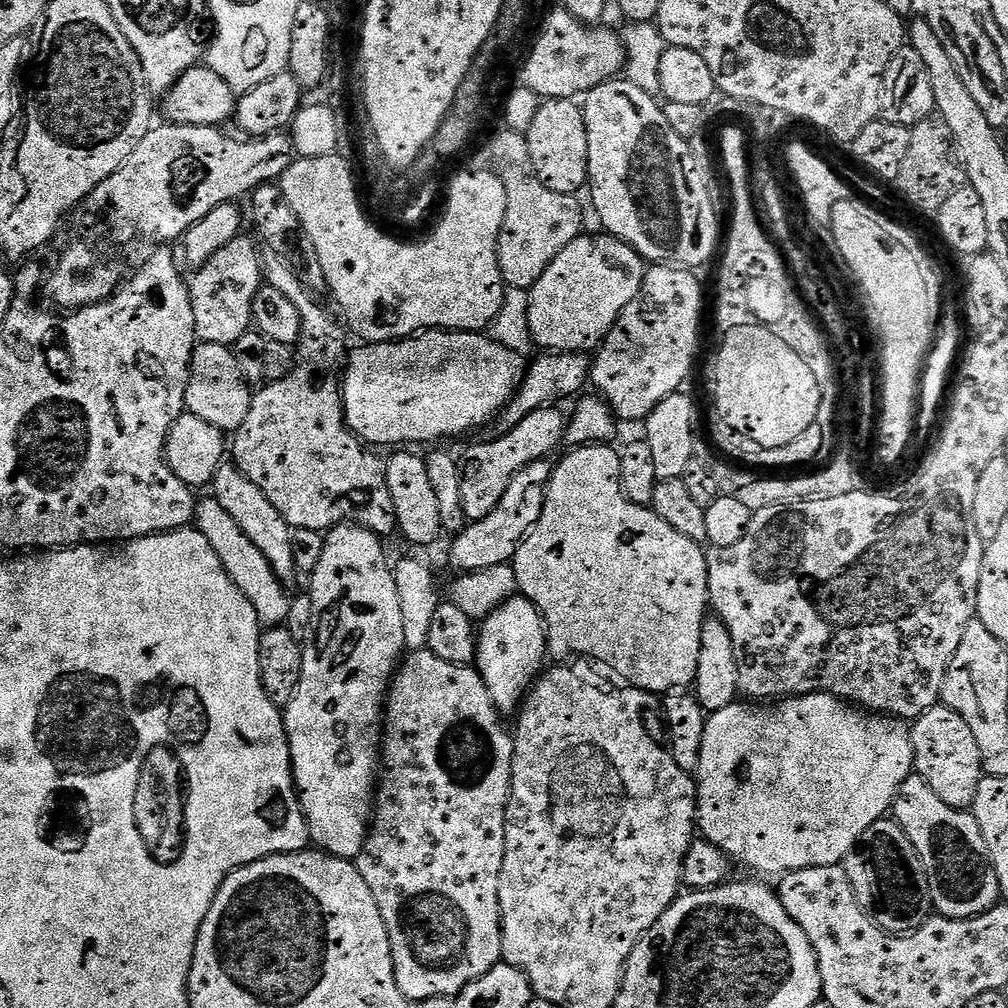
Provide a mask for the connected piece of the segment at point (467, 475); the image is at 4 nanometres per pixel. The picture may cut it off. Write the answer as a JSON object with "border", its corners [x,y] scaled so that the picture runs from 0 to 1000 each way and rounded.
{"border":[[[545,403],[535,409],[528,409],[522,415],[518,415],[518,419],[514,419],[514,423],[510,423],[505,429],[493,432],[492,440],[472,440],[469,444],[464,444],[460,448],[460,460],[455,461],[456,465],[456,504],[460,508],[461,517],[467,518],[482,514],[482,510],[486,510],[486,506],[490,506],[490,502],[494,502],[494,498],[498,498],[498,490],[502,490],[502,482],[506,482],[506,474],[510,474],[510,470],[514,470],[514,466],[518,466],[528,458],[534,458],[541,454],[547,453],[548,444],[552,444],[562,437],[562,413],[552,409],[551,404]]]}

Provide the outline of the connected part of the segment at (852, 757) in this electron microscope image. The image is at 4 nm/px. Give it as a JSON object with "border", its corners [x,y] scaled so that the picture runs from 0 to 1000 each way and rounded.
{"border":[[[809,687],[804,690],[782,692],[769,700],[751,700],[746,696],[731,696],[716,704],[705,707],[698,715],[696,728],[696,744],[692,752],[692,760],[688,767],[690,780],[690,813],[697,832],[711,838],[719,849],[755,865],[758,869],[777,870],[779,867],[800,863],[801,861],[823,861],[832,858],[849,840],[849,836],[871,814],[882,809],[889,796],[889,789],[894,780],[906,769],[905,727],[902,719],[892,712],[876,708],[862,708],[852,701],[828,690],[820,690],[817,687]]]}

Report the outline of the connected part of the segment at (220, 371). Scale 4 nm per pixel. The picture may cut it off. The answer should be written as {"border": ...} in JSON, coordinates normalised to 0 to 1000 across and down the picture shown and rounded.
{"border":[[[195,340],[190,347],[190,359],[183,383],[184,406],[223,431],[233,431],[240,419],[244,419],[252,392],[251,386],[246,386],[245,379],[238,374],[238,365],[230,348],[225,341]]]}

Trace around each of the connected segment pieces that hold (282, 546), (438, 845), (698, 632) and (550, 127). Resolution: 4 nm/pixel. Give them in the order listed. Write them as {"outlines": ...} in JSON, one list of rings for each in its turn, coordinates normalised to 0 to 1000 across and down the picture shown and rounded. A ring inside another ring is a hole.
{"outlines":[[[[230,458],[219,460],[215,468],[210,471],[209,484],[209,491],[220,502],[220,506],[224,506],[224,510],[228,510],[228,514],[232,514],[232,518],[238,523],[240,530],[244,530],[244,534],[248,534],[248,538],[252,538],[252,542],[256,542],[256,546],[260,546],[260,550],[268,558],[268,562],[279,579],[289,581],[293,575],[296,575],[296,568],[292,562],[292,546],[290,545],[291,525],[286,523],[280,510],[276,510],[276,506],[272,506],[268,494],[264,494],[264,490],[260,490],[260,486],[256,486],[256,482],[252,482],[252,478],[248,478],[248,474],[244,474],[244,470],[240,470]]],[[[418,645],[402,650],[399,658],[393,664],[393,670],[389,673],[383,691],[381,709],[379,711],[379,761],[375,766],[375,781],[371,786],[371,805],[367,814],[365,829],[361,833],[361,841],[357,844],[357,848],[353,850],[351,856],[361,872],[363,879],[367,881],[367,887],[371,889],[371,895],[379,907],[379,915],[385,924],[387,942],[389,943],[389,957],[391,958],[391,970],[393,971],[393,983],[400,991],[406,994],[412,994],[412,992],[433,992],[436,988],[451,990],[455,988],[459,980],[466,974],[478,970],[478,966],[485,964],[491,956],[497,955],[500,947],[500,943],[498,942],[498,923],[496,921],[494,875],[496,874],[496,868],[498,867],[498,851],[500,850],[500,811],[504,805],[504,796],[508,788],[508,736],[510,730],[505,723],[503,726],[503,724],[496,719],[496,713],[498,713],[497,707],[494,705],[492,699],[488,697],[484,683],[480,679],[480,674],[477,673],[475,666],[473,666],[471,662],[438,657],[438,653],[435,653],[430,647]]],[[[602,439],[571,442],[567,449],[555,461],[549,463],[548,473],[544,476],[544,485],[540,487],[540,501],[534,518],[524,527],[524,532],[517,538],[508,557],[508,565],[512,570],[512,582],[515,590],[525,595],[540,616],[542,643],[552,651],[578,653],[598,661],[604,668],[612,667],[620,680],[635,684],[640,688],[646,687],[667,687],[670,683],[686,684],[690,677],[692,665],[692,645],[696,637],[696,621],[704,603],[702,594],[702,554],[699,545],[687,536],[673,530],[661,522],[657,514],[648,508],[646,503],[634,503],[619,492],[615,484],[614,460],[616,449],[610,444],[603,444]]],[[[570,98],[565,99],[540,99],[536,104],[534,113],[530,113],[530,121],[526,121],[526,129],[522,132],[524,140],[524,152],[526,153],[526,161],[532,170],[532,176],[539,181],[546,188],[550,188],[559,194],[565,194],[574,191],[574,187],[578,188],[583,182],[583,146],[581,145],[581,127],[579,125],[579,113],[576,104]]]]}

